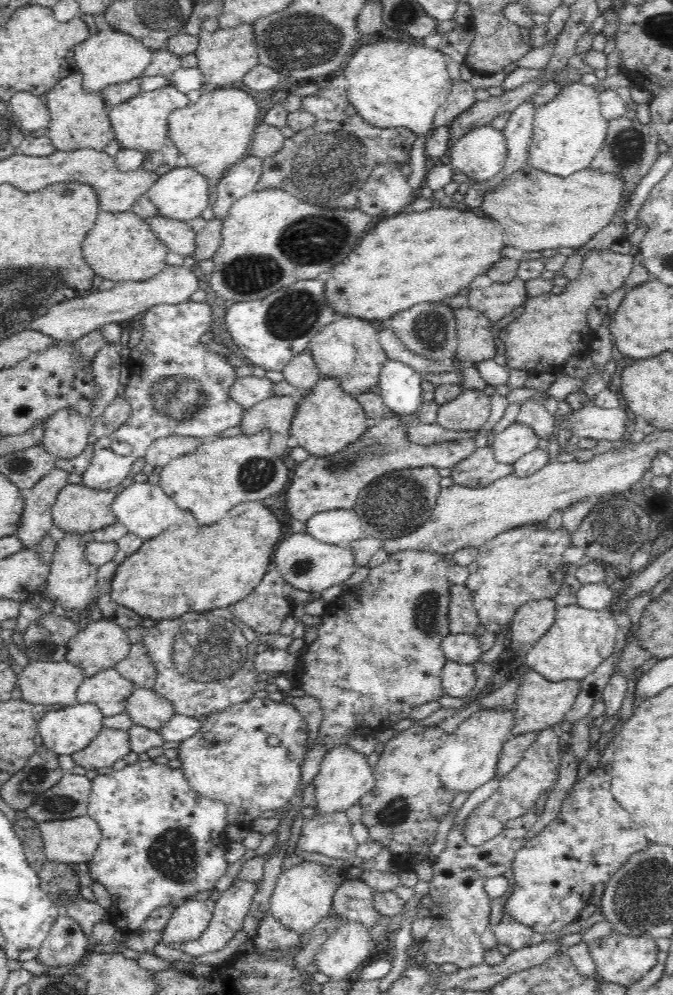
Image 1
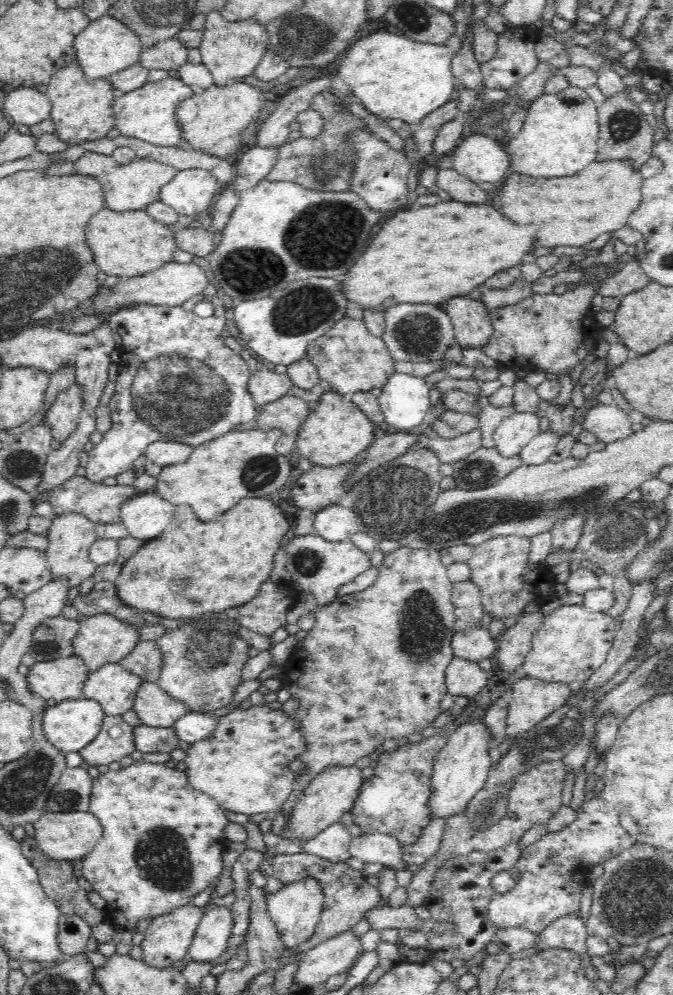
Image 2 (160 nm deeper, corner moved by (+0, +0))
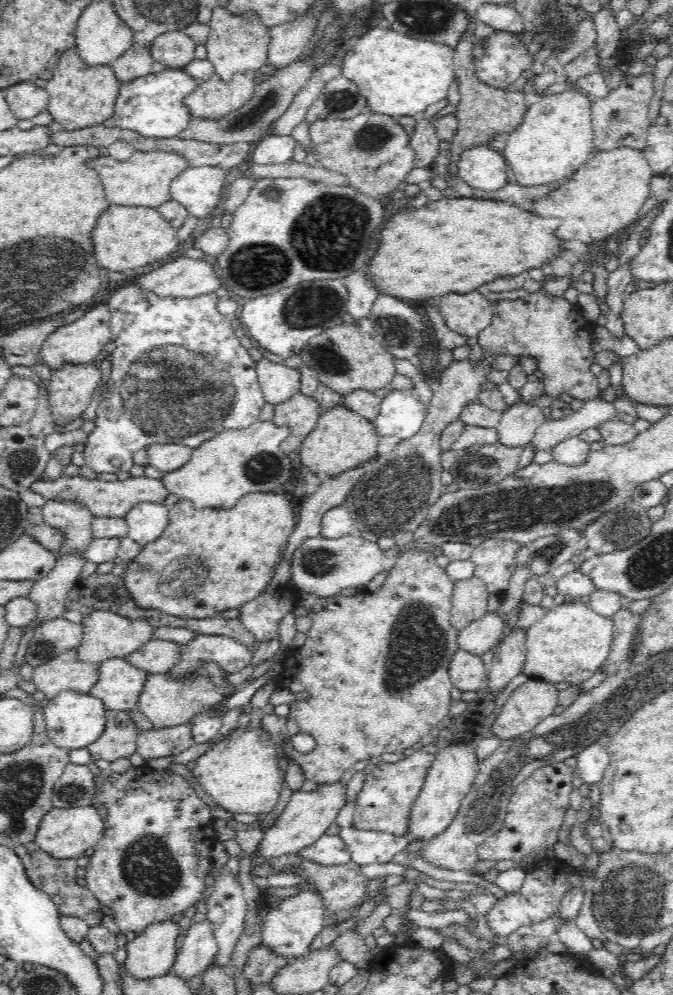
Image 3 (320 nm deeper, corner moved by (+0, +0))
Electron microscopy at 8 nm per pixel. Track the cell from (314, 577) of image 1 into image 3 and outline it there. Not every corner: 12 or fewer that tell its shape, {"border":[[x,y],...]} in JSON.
{"border":[[357,532],[306,538],[292,556],[299,593],[363,590],[384,553]]}

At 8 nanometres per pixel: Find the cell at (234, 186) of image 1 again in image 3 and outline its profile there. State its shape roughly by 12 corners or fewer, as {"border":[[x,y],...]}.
{"border":[[269,133],[258,141],[249,163],[288,163],[296,142],[291,134]]}

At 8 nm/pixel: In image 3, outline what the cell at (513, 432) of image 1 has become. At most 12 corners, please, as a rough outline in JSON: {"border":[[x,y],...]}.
{"border":[[516,403],[503,411],[500,444],[524,448],[544,422],[536,404]]}

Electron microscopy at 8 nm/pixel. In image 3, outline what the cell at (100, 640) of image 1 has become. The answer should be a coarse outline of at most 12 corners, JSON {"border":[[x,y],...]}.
{"border":[[93,610],[81,624],[81,662],[128,657],[152,640],[146,619]]}

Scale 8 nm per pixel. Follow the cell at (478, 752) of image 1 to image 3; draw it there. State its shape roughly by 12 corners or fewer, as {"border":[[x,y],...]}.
{"border":[[476,741],[435,756],[406,835],[430,840],[458,814],[478,776]]}

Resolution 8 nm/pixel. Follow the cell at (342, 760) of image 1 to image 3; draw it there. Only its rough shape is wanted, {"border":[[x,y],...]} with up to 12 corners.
{"border":[[338,782],[295,792],[263,833],[268,861],[299,854],[346,804]]}

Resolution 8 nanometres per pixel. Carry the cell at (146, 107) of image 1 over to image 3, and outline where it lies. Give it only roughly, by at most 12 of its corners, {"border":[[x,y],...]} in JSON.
{"border":[[166,67],[121,83],[114,124],[143,137],[177,137],[198,86]]}

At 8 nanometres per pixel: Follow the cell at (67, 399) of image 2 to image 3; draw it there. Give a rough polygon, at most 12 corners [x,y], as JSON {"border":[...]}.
{"border":[[95,363],[52,369],[47,393],[55,424],[76,425],[96,392]]}

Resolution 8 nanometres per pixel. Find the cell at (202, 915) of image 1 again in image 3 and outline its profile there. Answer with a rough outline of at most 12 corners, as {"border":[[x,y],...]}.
{"border":[[152,924],[127,942],[123,970],[142,979],[167,974],[178,924]]}

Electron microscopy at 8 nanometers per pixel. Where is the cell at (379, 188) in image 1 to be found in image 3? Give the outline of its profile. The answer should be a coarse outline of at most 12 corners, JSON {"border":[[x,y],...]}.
{"border":[[403,122],[309,124],[319,166],[380,200],[415,168]]}

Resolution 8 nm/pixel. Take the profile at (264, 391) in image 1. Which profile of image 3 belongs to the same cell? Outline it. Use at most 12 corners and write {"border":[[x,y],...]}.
{"border":[[262,357],[256,372],[273,405],[300,393],[300,370]]}

